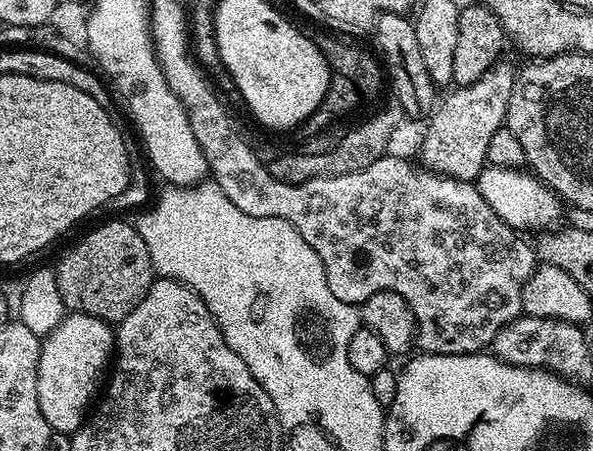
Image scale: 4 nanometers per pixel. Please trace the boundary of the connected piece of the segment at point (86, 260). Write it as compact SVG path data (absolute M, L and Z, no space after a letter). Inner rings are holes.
M132 221L105 222L83 235L58 260L55 273L66 311L95 316L110 324L131 316L155 281L151 252L147 252L147 244Z

